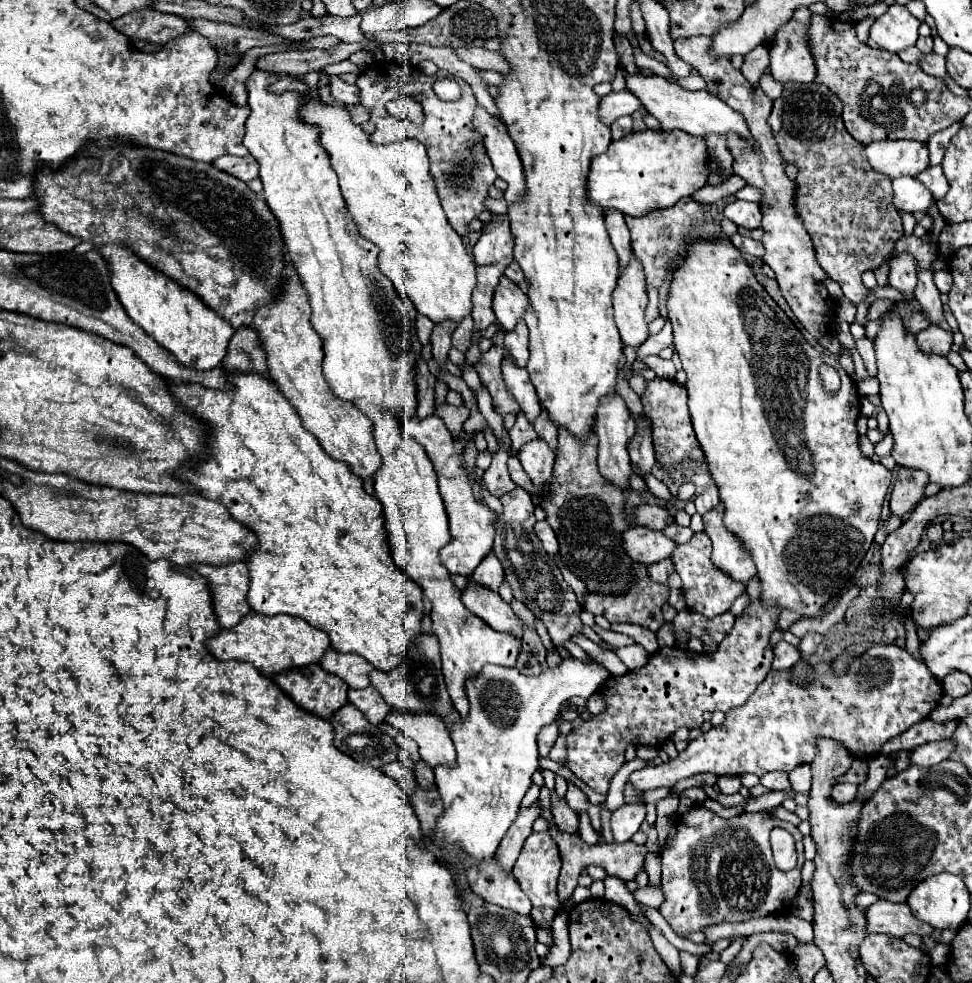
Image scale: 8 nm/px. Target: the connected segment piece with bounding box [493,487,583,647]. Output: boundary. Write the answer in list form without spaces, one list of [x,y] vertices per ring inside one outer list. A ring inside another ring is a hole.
[[[515,487],[513,491],[501,497],[501,503],[503,513],[499,515],[499,527],[495,533],[495,557],[505,569],[505,579],[513,589],[513,597],[527,605],[533,613],[537,613],[541,623],[547,627],[551,641],[563,647],[573,635],[583,633],[583,623],[579,619],[583,607],[579,605],[573,589],[563,581],[563,575],[557,565],[543,551],[543,545],[539,543],[539,537],[533,531],[535,505],[531,495],[523,487]]]

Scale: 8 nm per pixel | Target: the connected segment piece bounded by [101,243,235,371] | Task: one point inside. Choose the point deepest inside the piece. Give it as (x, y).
(198, 337)

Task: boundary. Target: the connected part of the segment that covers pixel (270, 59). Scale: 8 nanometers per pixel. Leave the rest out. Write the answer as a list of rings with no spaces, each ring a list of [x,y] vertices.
[[[339,43],[331,49],[307,49],[307,51],[283,51],[283,53],[269,53],[265,57],[259,57],[257,67],[281,73],[281,75],[305,75],[313,71],[323,71],[327,65],[339,63],[349,59],[351,53],[359,51],[359,45]]]

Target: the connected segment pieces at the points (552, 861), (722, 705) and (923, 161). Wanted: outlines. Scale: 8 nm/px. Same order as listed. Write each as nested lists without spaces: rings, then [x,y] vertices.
[[[541,831],[541,833],[531,833],[521,849],[521,855],[513,867],[513,875],[519,883],[519,887],[523,889],[523,893],[531,899],[533,909],[531,909],[531,919],[535,921],[537,927],[551,927],[553,917],[559,911],[559,897],[557,897],[557,877],[561,871],[561,855],[557,849],[557,843],[551,839],[549,831]]]
[[[757,601],[747,613],[737,617],[733,631],[725,635],[715,653],[665,647],[653,653],[641,669],[633,669],[623,677],[609,677],[601,687],[607,709],[567,735],[567,767],[593,791],[607,793],[629,743],[661,745],[679,727],[701,727],[703,713],[707,711],[726,713],[743,705],[771,669],[773,649],[769,635],[779,613],[779,609],[765,609]]]
[[[879,141],[865,145],[867,163],[891,179],[917,175],[929,165],[929,151],[919,141]]]

